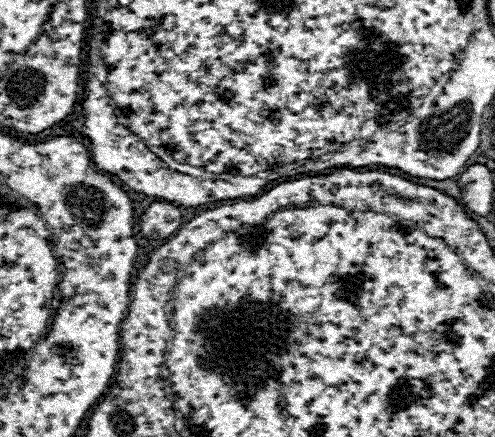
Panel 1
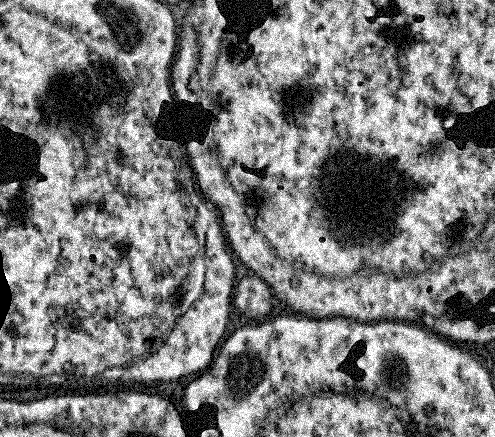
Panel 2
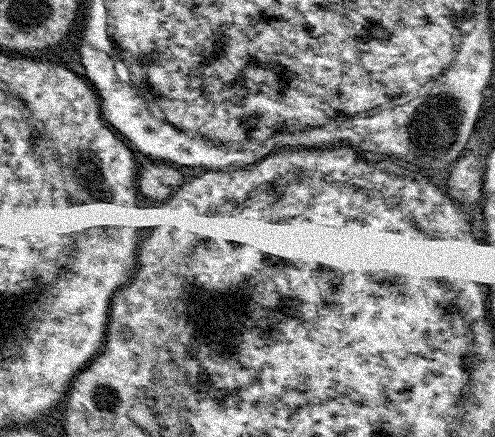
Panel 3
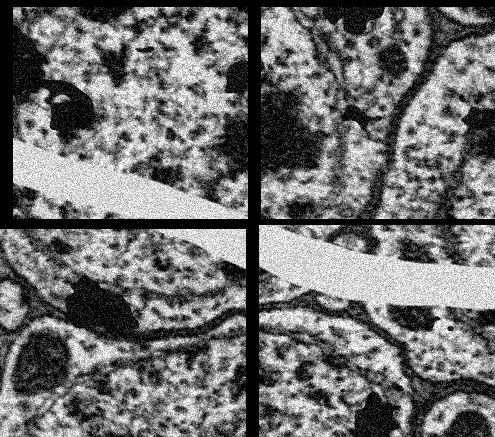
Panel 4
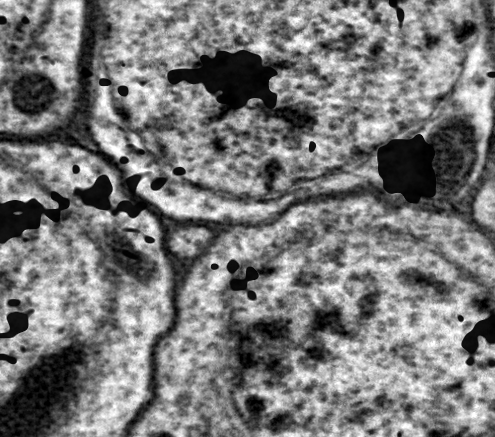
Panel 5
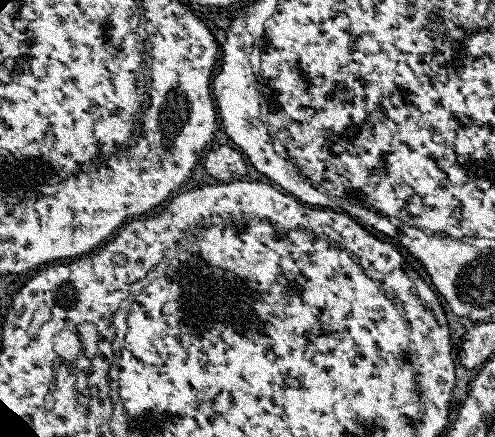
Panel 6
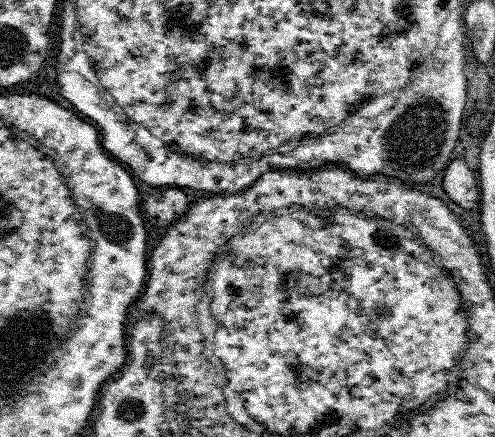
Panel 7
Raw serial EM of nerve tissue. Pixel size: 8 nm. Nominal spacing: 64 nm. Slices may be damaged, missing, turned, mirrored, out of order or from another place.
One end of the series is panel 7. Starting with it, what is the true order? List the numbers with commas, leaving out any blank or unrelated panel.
7, 5, 3, 6, 4, 1, 2

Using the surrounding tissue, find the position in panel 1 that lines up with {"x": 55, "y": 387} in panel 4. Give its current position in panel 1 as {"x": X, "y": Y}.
{"x": 429, "y": 114}

